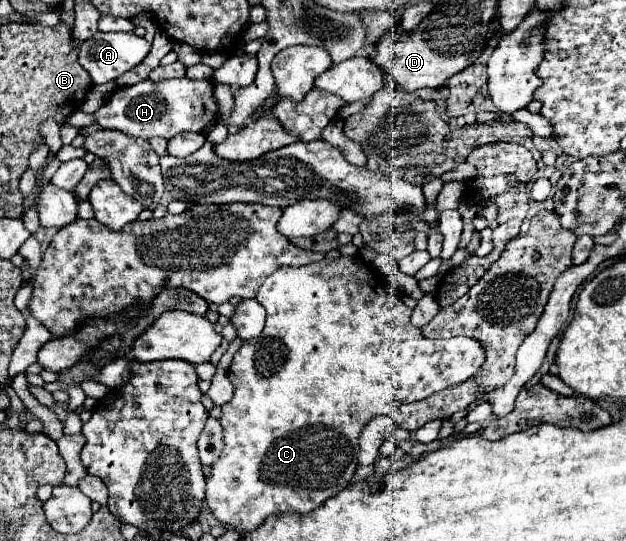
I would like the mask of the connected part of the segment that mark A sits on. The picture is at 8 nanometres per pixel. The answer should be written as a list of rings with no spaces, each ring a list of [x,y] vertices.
[[[95,33],[91,39],[87,39],[81,45],[79,63],[89,71],[93,85],[103,85],[131,71],[147,57],[149,51],[151,51],[151,43],[145,37],[139,37],[135,33]]]

